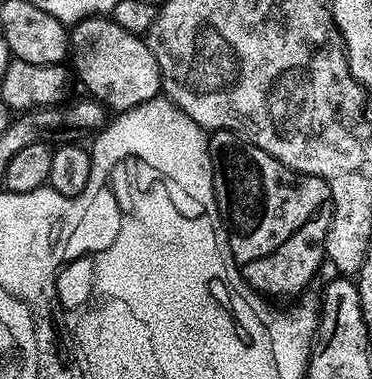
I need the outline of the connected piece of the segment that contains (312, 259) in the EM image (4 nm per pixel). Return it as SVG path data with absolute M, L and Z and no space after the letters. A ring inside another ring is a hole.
M329 192L282 242L256 258L234 258L233 267L239 269L247 285L263 297L294 296L297 292L304 291L313 282L314 276L316 280L326 260L326 235L333 220L333 210L334 199Z

